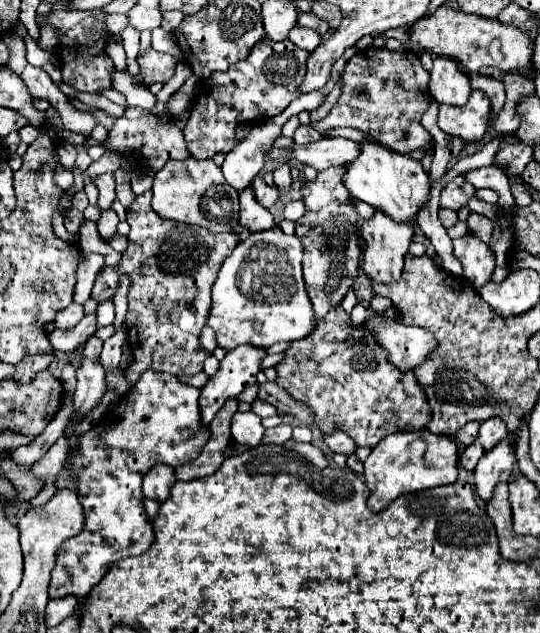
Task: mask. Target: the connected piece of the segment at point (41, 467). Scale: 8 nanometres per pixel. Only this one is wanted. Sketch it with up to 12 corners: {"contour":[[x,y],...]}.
{"contour":[[62,435],[32,467],[44,489],[30,501],[42,507],[56,493],[56,473],[68,457],[70,439]]}

